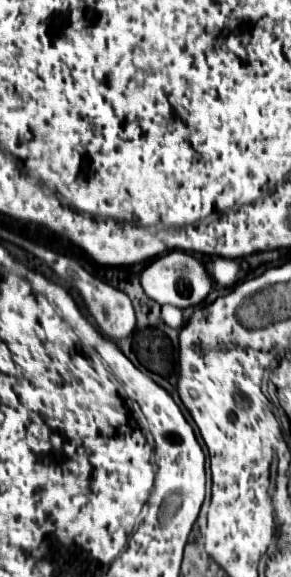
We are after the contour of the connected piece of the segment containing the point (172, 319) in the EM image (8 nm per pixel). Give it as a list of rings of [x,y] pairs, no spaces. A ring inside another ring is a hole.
[[[163,306],[161,316],[163,316],[163,320],[165,320],[171,328],[177,328],[177,330],[179,330],[179,328],[183,326],[183,314],[181,314],[181,310],[175,308],[175,306]]]

